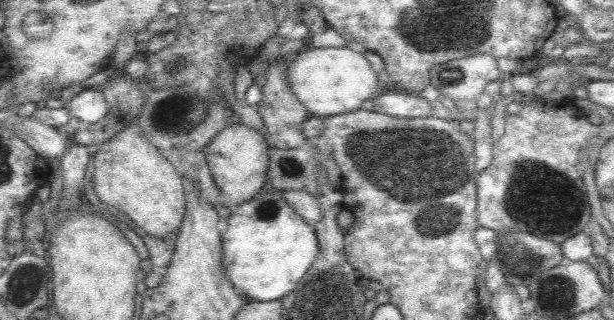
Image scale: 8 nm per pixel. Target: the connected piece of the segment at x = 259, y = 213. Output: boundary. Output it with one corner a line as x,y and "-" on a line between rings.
268,188
230,210
222,225
222,267
226,279
251,300
282,299
296,289
318,254
315,226
304,221
281,196

